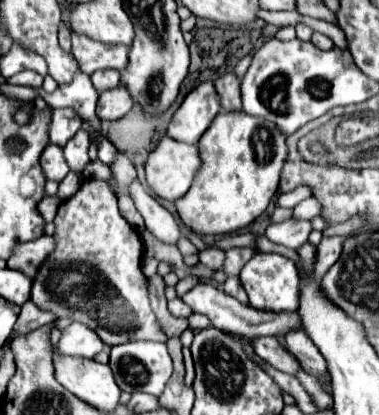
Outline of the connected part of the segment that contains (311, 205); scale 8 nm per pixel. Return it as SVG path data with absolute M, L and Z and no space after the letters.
M306 198L300 204L294 206L292 210L292 218L296 220L312 220L314 216L320 214L320 204L314 198Z

